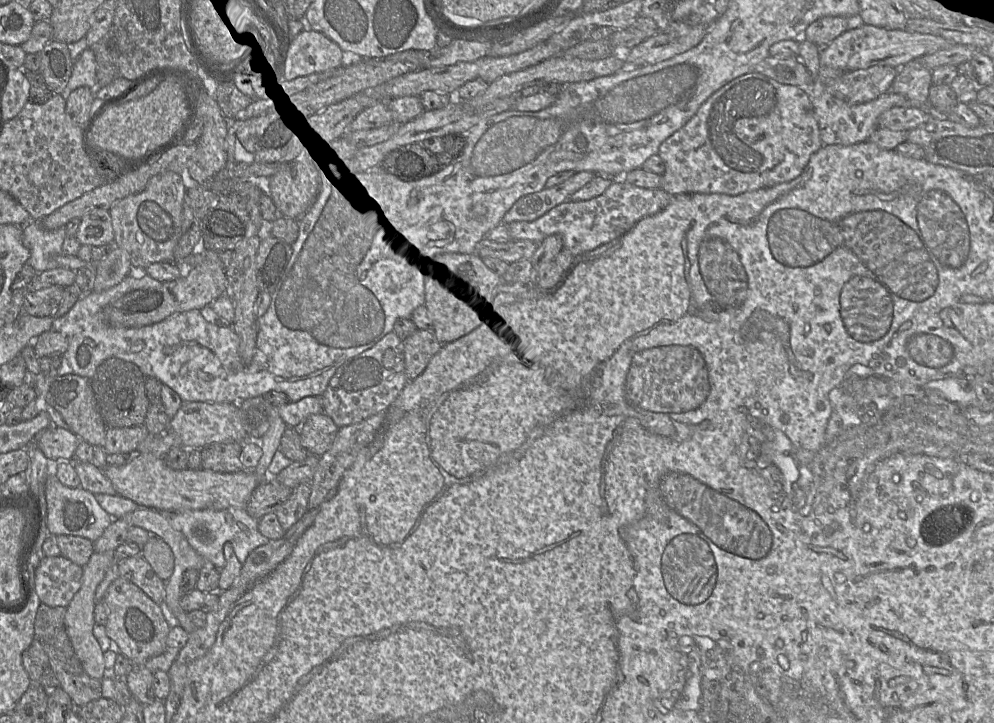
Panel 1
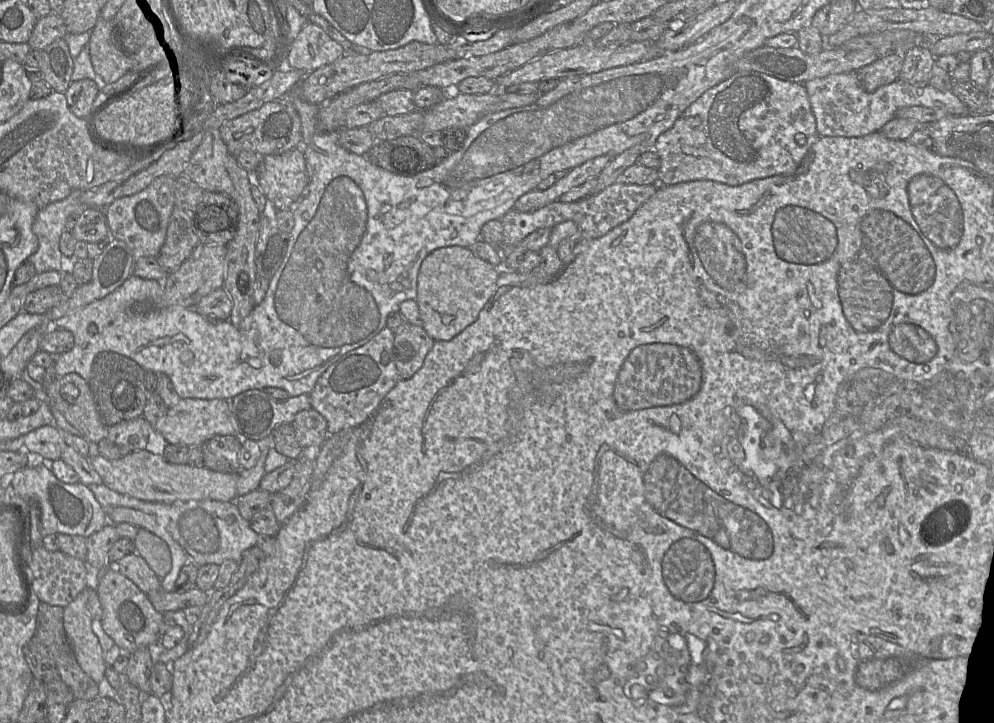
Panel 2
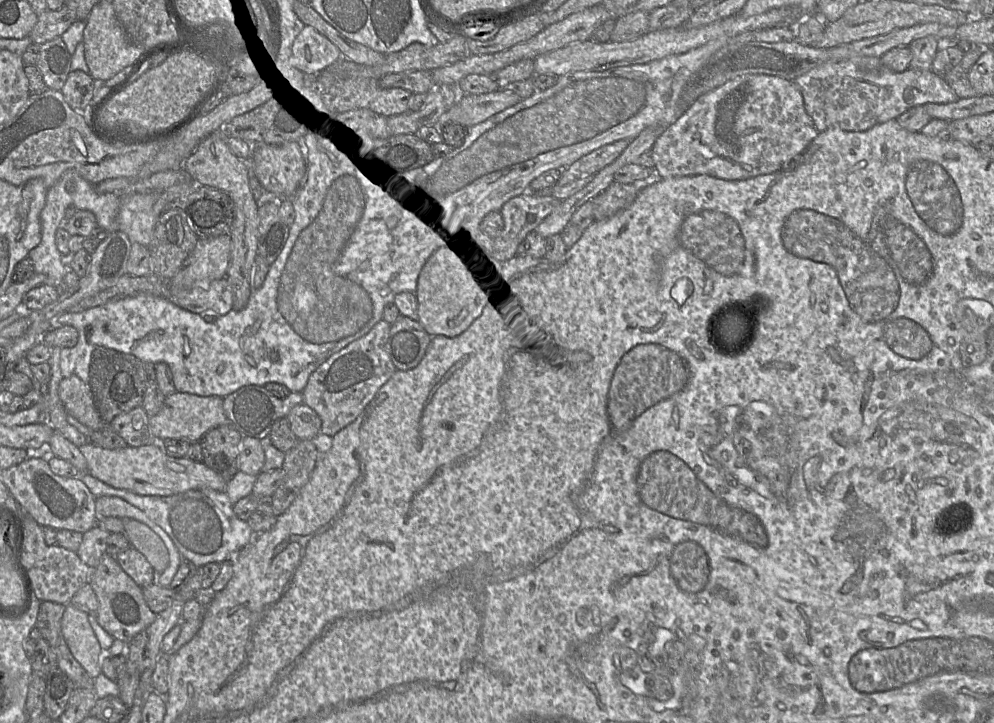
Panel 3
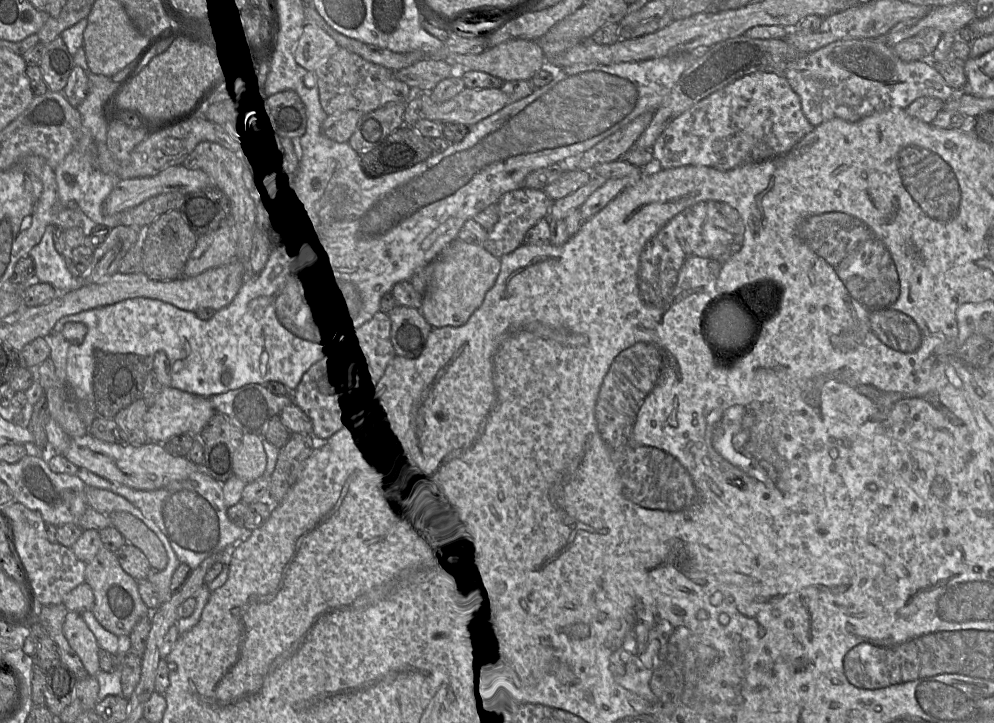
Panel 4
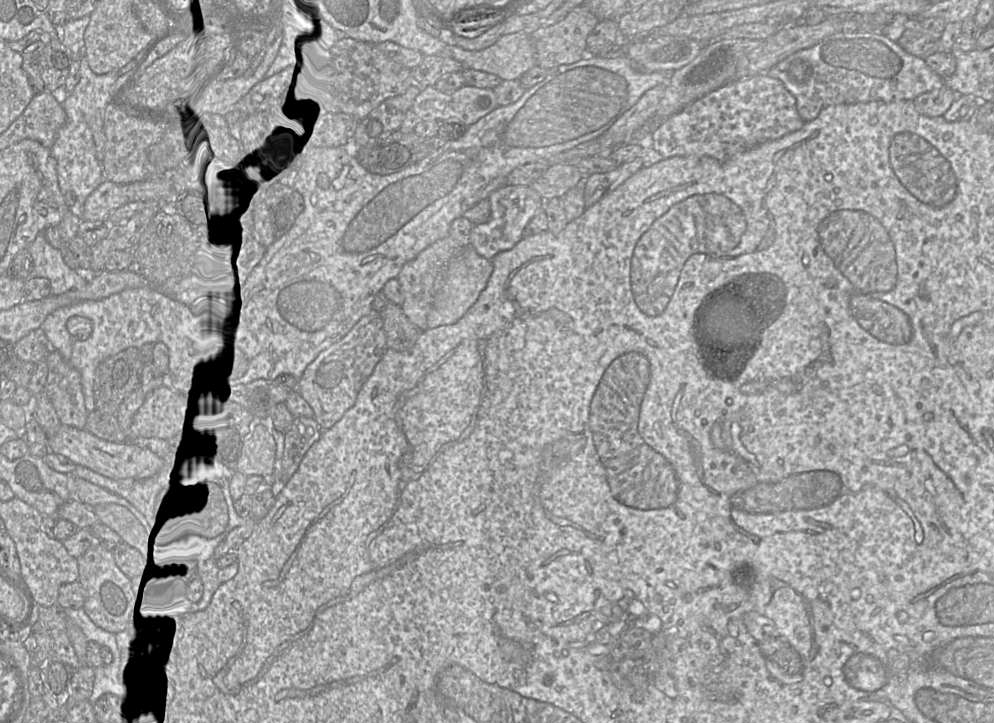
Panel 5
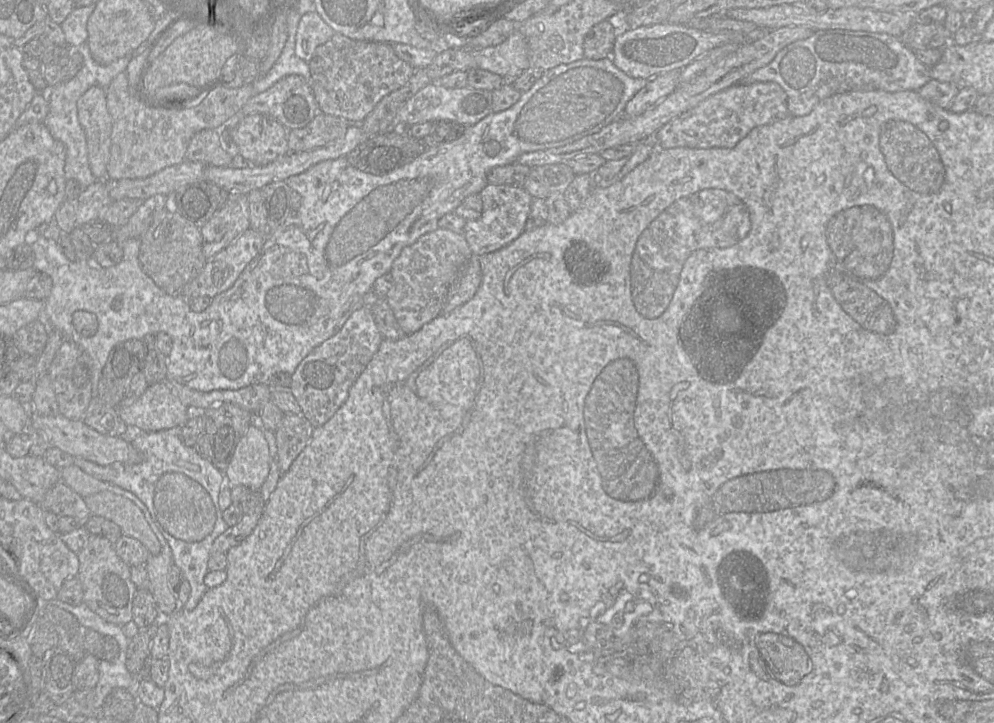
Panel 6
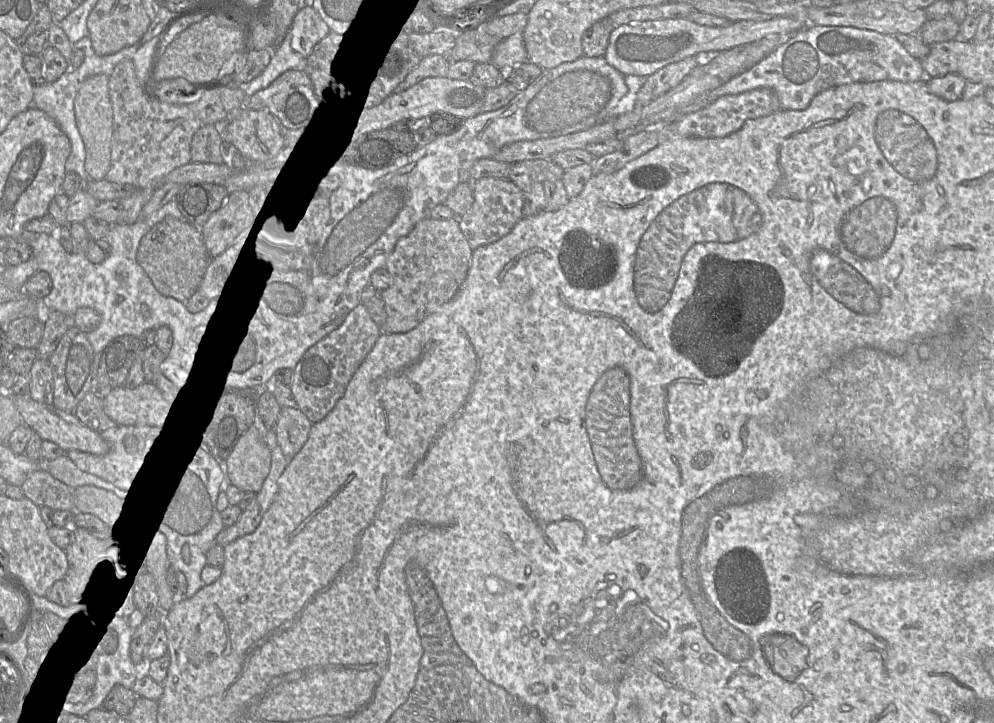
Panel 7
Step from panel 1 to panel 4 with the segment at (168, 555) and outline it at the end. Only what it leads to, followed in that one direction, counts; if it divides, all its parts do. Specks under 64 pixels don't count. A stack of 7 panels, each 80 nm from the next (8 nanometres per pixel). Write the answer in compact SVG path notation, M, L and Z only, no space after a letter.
M117 511L109 515L112 526L125 538L126 542L139 548L149 561L152 570L164 570L168 563L166 549L143 521L128 512Z

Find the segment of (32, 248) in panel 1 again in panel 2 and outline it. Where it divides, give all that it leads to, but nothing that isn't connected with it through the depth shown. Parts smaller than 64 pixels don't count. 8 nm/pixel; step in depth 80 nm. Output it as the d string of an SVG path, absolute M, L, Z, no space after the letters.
M72 191L66 198L48 204L39 209L32 231L38 239L38 249L27 259L33 263L36 273L45 271L69 271L69 262L59 249L59 239L65 231L66 221L70 214L80 215L86 207L80 201L83 191Z

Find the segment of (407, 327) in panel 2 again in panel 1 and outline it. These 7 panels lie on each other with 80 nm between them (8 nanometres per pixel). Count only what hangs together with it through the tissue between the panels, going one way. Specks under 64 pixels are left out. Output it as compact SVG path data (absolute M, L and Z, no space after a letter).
M416 329L402 340L402 344L408 382L424 371L430 359L443 345L436 339L433 332L423 329Z

